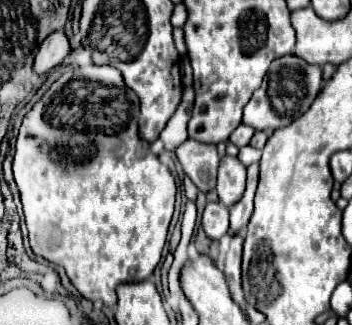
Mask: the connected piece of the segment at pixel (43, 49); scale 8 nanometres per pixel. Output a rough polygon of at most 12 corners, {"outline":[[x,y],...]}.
{"outline":[[63,31],[51,33],[39,47],[33,71],[49,73],[69,55]]}

